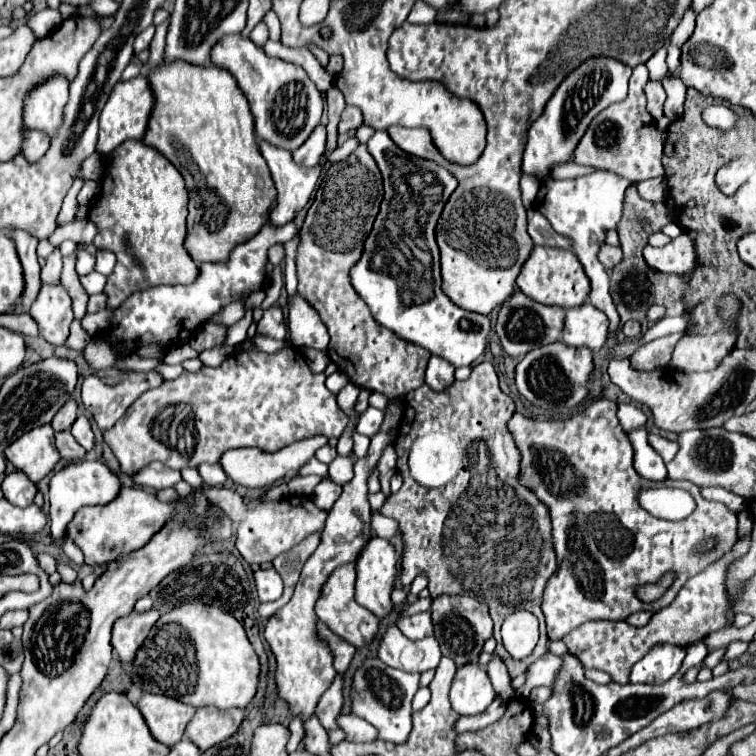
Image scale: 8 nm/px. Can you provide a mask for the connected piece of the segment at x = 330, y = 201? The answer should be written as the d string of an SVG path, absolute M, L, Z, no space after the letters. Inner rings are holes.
M360 144L345 161L333 163L325 171L315 201L307 211L303 231L299 231L301 243L297 247L295 263L299 295L319 313L329 329L331 345L327 355L331 361L351 379L351 383L395 399L425 383L429 353L421 353L417 345L399 339L393 331L373 321L365 301L355 293L347 277L349 267L359 259L363 241L371 233L381 201L381 171L367 151L367 145ZM347 161L351 161L351 169L347 169Z

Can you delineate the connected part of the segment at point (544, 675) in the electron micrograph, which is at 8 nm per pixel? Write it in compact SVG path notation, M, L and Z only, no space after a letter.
M553 653L539 657L533 665L527 667L527 671L525 671L526 682L515 692L515 697L517 699L528 698L531 689L537 685L553 687L553 677L555 677L555 671L559 669L559 665L561 665L561 659Z

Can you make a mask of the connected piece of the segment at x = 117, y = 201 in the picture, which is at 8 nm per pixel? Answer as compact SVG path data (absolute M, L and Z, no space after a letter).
M125 141L119 145L103 163L103 179L101 179L101 195L89 209L89 221L95 223L97 235L93 245L97 249L111 249L117 255L117 263L113 273L107 277L105 295L107 295L107 309L119 307L125 297L135 291L129 289L129 273L139 269L139 273L147 279L149 285L185 285L195 279L197 265L187 257L183 249L185 237L185 219L187 219L187 189L181 173L167 161L161 153L151 149L141 141Z

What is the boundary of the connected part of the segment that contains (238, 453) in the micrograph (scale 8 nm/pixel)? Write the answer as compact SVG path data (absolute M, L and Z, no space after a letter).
M317 435L317 437L309 437L309 439L303 439L303 441L297 441L297 443L291 443L279 451L263 451L263 449L257 449L257 447L243 447L243 449L231 449L227 451L223 457L221 457L221 467L223 471L227 473L227 477L233 479L233 483L237 485L243 485L243 487L269 487L273 481L289 475L289 473L297 473L297 469L307 463L315 451L319 447L323 447L327 443L327 437L323 435Z

